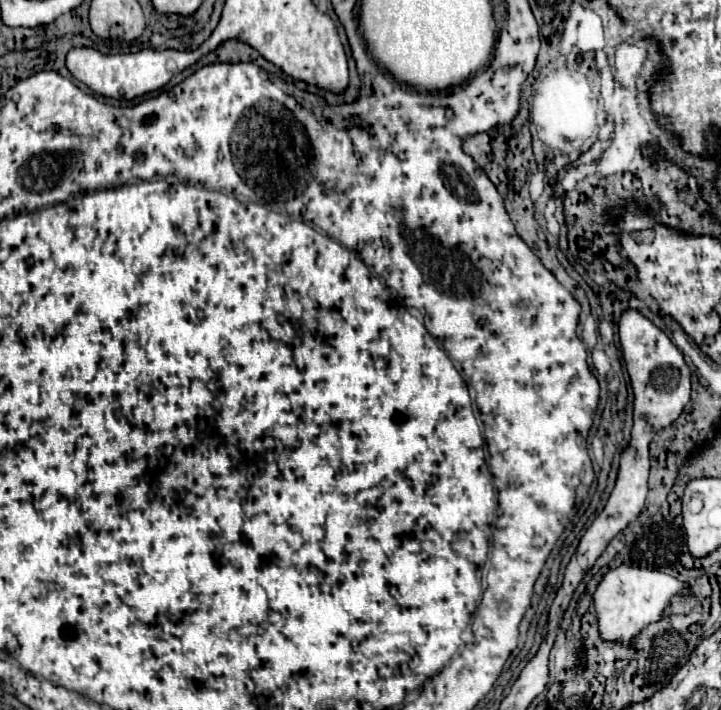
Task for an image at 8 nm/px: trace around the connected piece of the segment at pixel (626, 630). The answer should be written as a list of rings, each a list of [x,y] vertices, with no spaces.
[[[633,566],[611,568],[595,590],[595,610],[601,638],[629,644],[647,624],[661,618],[663,608],[667,606],[673,594],[687,594],[687,592],[689,588],[683,582],[659,570],[643,570]]]

